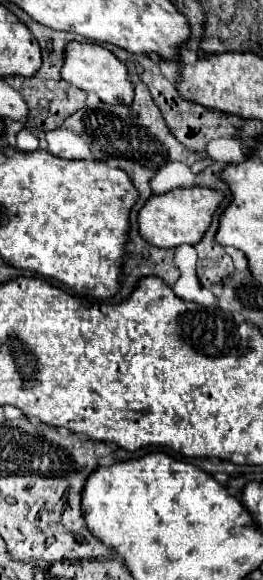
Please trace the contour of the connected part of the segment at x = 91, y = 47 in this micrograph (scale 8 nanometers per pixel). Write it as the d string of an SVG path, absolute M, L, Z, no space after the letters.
M68 43L66 61L62 67L62 79L84 91L94 91L104 103L130 105L134 101L134 85L128 79L126 65L112 55L104 45L96 43Z

